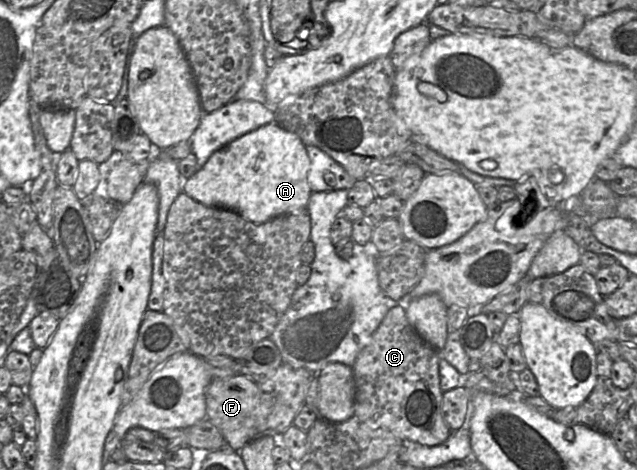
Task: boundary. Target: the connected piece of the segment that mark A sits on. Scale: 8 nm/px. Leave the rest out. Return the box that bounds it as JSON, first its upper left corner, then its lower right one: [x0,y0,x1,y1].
[183,122,312,223]

